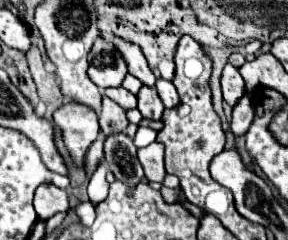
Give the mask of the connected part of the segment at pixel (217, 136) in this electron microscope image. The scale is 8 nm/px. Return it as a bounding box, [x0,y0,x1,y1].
[156,36,224,208]

